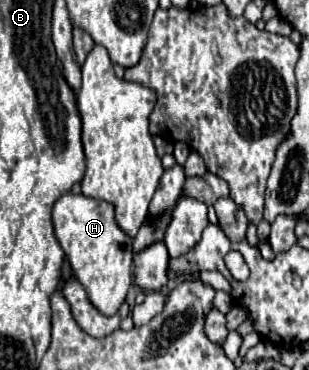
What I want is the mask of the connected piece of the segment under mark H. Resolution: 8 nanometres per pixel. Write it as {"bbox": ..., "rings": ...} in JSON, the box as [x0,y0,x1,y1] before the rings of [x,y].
{"bbox":[53,192,133,316],"rings":[[[67,192],[53,206],[53,226],[71,270],[85,286],[89,300],[101,314],[113,316],[125,302],[133,284],[133,240],[119,228],[115,220],[115,206],[85,194]]]}

